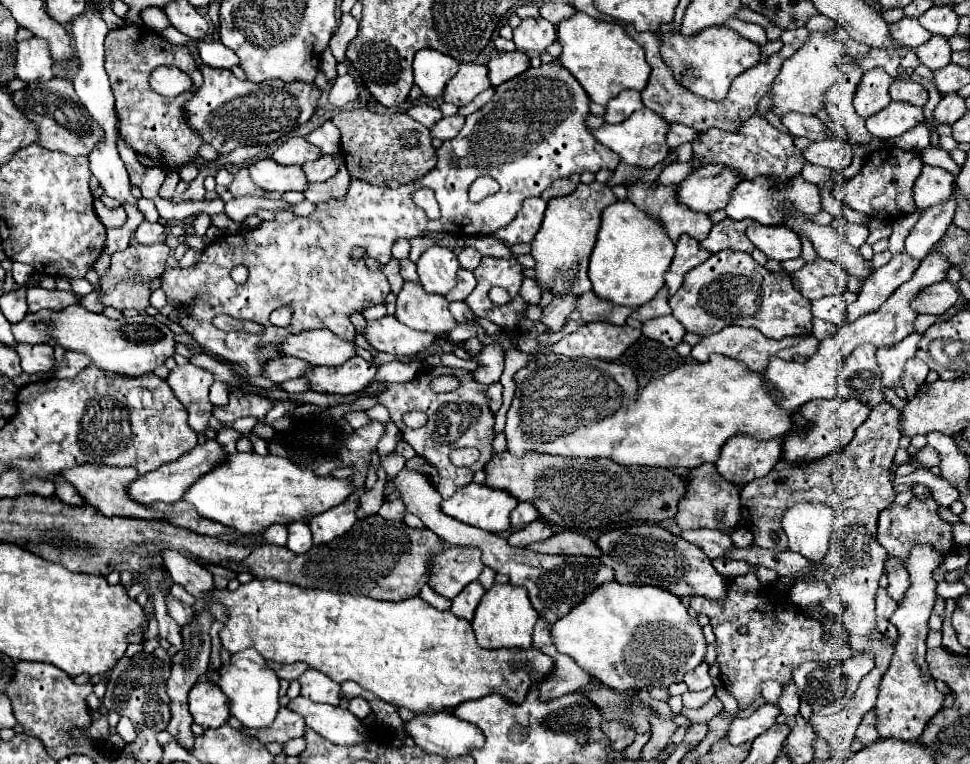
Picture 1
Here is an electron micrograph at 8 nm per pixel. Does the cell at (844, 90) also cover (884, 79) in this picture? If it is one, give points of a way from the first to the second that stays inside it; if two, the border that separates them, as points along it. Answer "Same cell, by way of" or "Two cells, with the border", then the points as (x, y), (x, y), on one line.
Two cells, with the border (863, 72), (860, 84), (858, 85), (858, 88), (856, 89), (856, 94), (853, 98), (853, 106), (855, 107), (856, 113), (862, 119), (866, 120)

